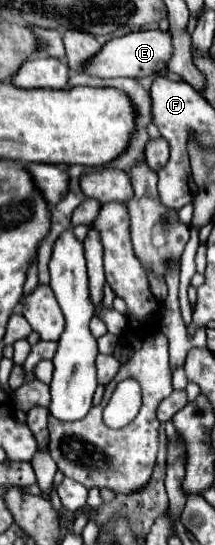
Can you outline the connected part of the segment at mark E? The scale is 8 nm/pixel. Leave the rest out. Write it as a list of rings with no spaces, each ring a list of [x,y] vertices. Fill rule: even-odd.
[[[138,30],[130,32],[126,36],[118,36],[108,40],[100,52],[96,52],[86,64],[84,72],[90,76],[100,76],[100,78],[118,78],[118,76],[128,76],[128,78],[146,78],[156,72],[162,72],[166,68],[166,62],[172,54],[172,44],[170,44],[170,34],[160,32],[160,30]]]

